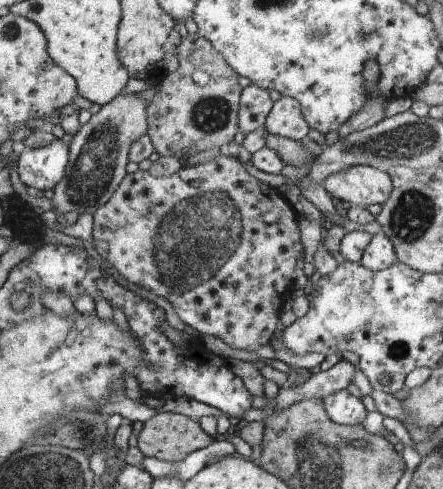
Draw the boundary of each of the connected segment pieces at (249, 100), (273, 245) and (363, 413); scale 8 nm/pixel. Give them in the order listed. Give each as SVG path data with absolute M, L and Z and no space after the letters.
M257 84L243 88L238 111L238 130L247 135L265 126L265 120L273 107L272 98L265 88Z
M226 154L220 156L214 162L191 167L183 166L176 174L167 177L155 177L148 171L136 171L127 174L120 186L113 192L112 198L96 209L93 214L93 252L112 264L128 282L134 282L142 288L153 292L156 296L168 300L180 320L198 330L202 335L212 334L230 344L233 348L256 350L272 340L277 330L285 302L292 297L294 272L300 254L304 254L300 231L299 218L291 203L275 188L251 176L242 166L238 158Z
M346 389L329 394L324 399L327 415L335 422L343 425L357 425L368 416L367 408L358 398Z

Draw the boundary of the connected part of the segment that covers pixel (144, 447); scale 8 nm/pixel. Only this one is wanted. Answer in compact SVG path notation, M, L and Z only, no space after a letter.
M173 412L157 413L144 423L143 428L138 434L137 447L146 457L154 457L161 461L178 463L185 459L190 453L198 449L206 448L214 441L207 432L201 427L197 419L186 415Z

